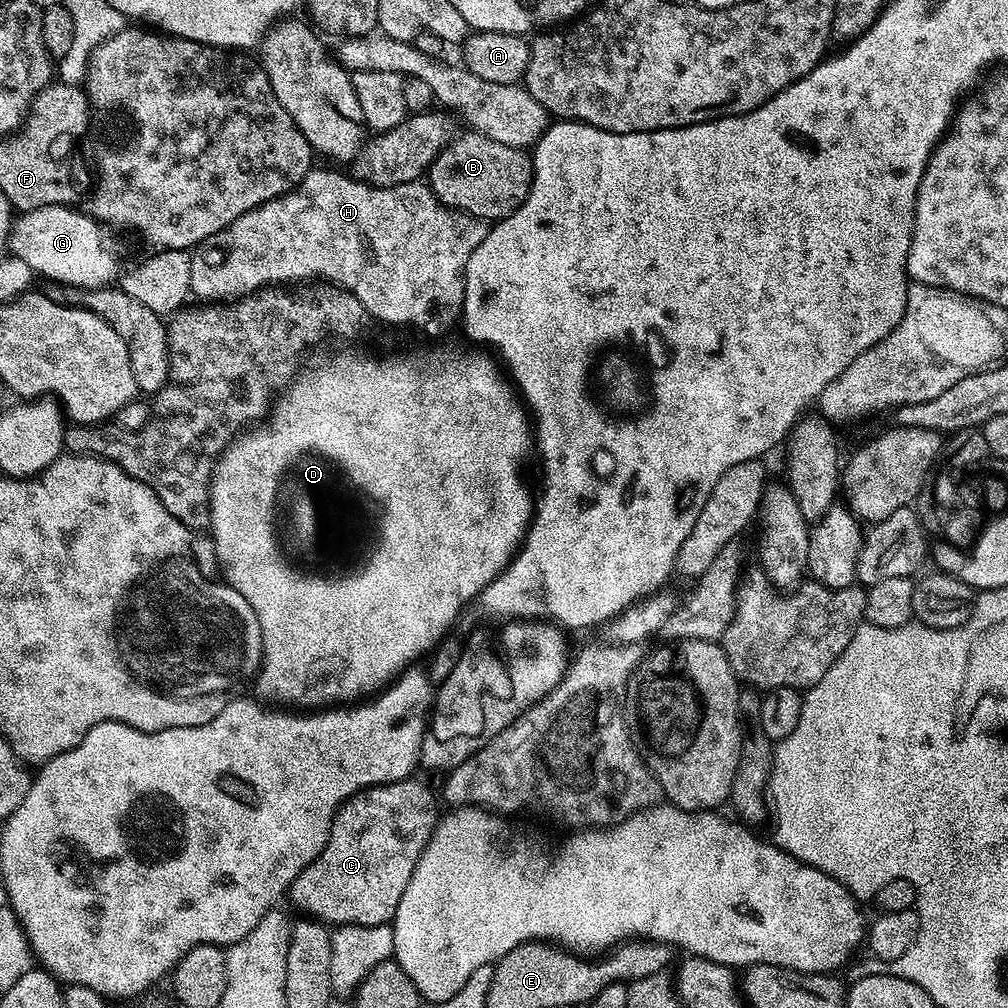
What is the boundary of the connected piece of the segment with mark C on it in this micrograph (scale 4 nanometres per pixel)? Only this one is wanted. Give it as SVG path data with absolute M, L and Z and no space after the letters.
M416 778L399 780L396 784L377 784L374 788L355 792L337 808L322 854L294 878L290 900L292 896L293 902L308 915L305 917L328 926L388 924L396 914L402 890L406 890L406 882L410 882L410 874L414 874L414 866L437 823L436 800Z

